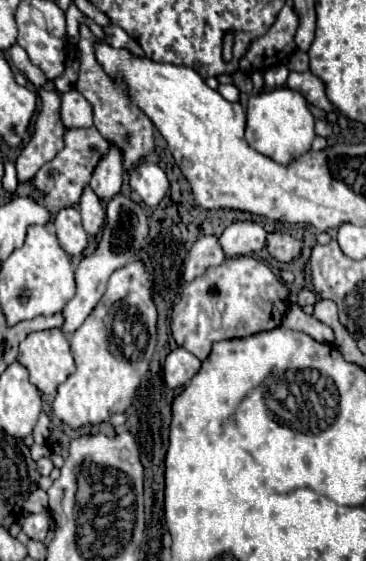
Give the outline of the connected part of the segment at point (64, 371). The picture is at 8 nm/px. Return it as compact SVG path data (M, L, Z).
M62 329L30 333L20 343L18 361L28 369L30 381L46 395L54 395L56 387L76 369Z

